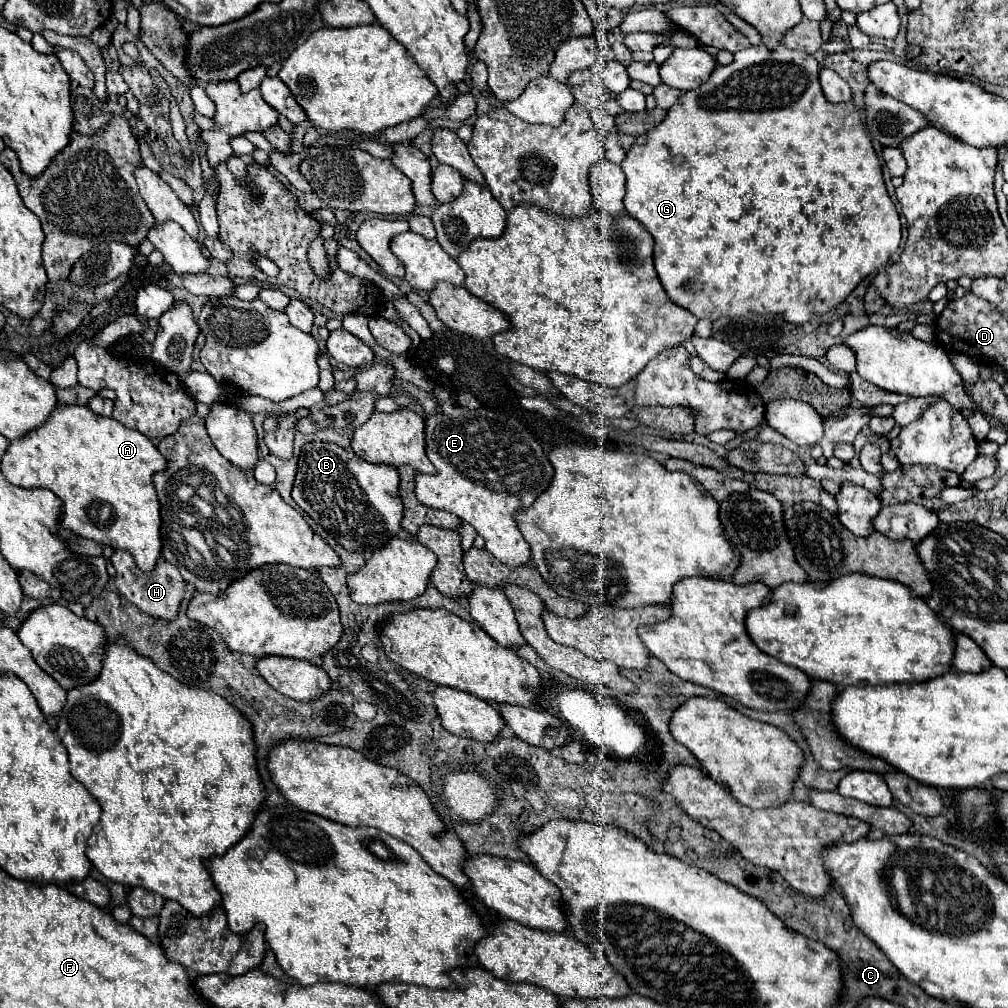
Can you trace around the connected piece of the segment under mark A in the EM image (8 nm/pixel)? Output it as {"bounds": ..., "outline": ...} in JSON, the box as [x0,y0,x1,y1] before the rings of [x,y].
{"bounds":[1,404,167,572],"outline":[[[59,404],[41,428],[9,444],[1,464],[33,466],[31,478],[65,502],[63,528],[131,552],[143,572],[155,570],[161,558],[161,510],[153,474],[163,472],[167,460],[139,430],[127,428],[115,418],[97,416],[87,406]]]}

